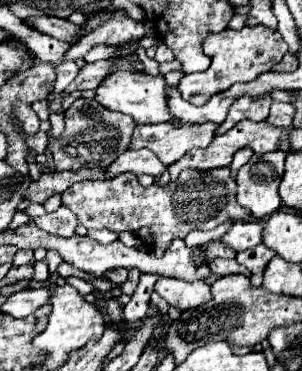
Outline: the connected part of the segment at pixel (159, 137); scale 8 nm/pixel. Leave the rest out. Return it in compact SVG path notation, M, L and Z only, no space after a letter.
M171 123L159 125L137 125L129 149L151 149L165 165L181 159L193 147L207 147L215 135L215 123L201 125L181 125L175 127Z

